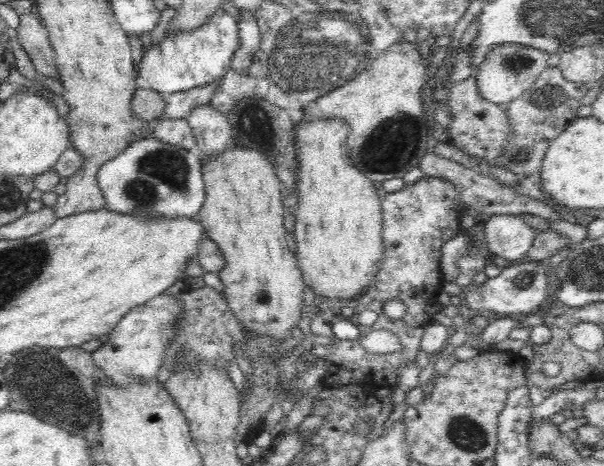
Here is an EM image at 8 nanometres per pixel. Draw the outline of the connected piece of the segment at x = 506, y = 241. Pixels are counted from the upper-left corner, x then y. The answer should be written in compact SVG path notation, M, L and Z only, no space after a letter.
M515 215L492 216L484 226L487 253L494 254L499 262L511 263L526 258L526 253L532 248L536 230L528 226L521 218Z

